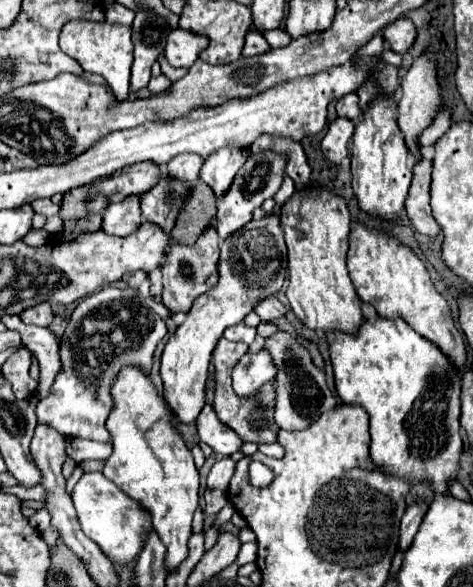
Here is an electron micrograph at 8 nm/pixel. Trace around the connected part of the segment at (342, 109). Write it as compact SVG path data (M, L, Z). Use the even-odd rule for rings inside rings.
M347 94L347 96L343 96L343 98L337 102L337 114L343 116L343 118L349 118L349 120L357 120L357 116L361 114L357 94Z

